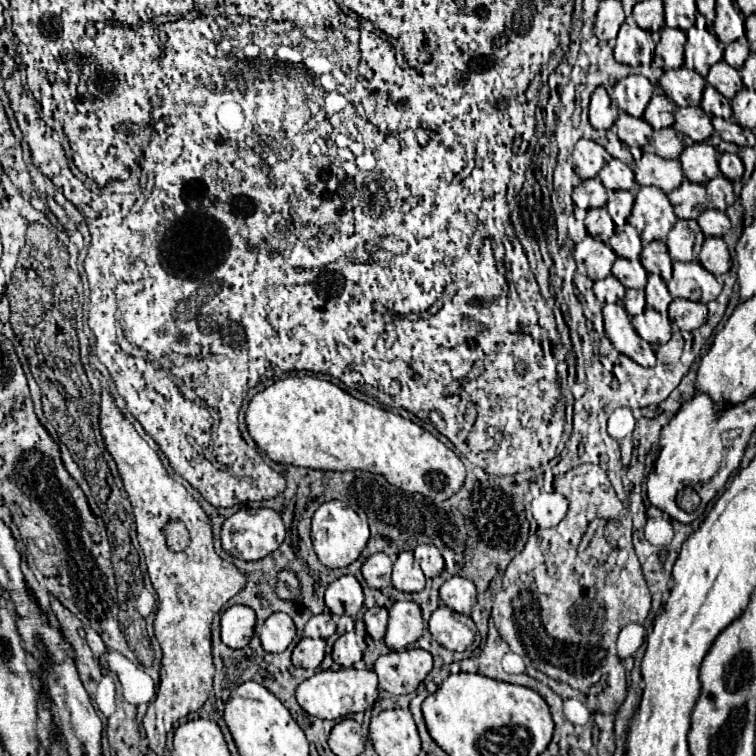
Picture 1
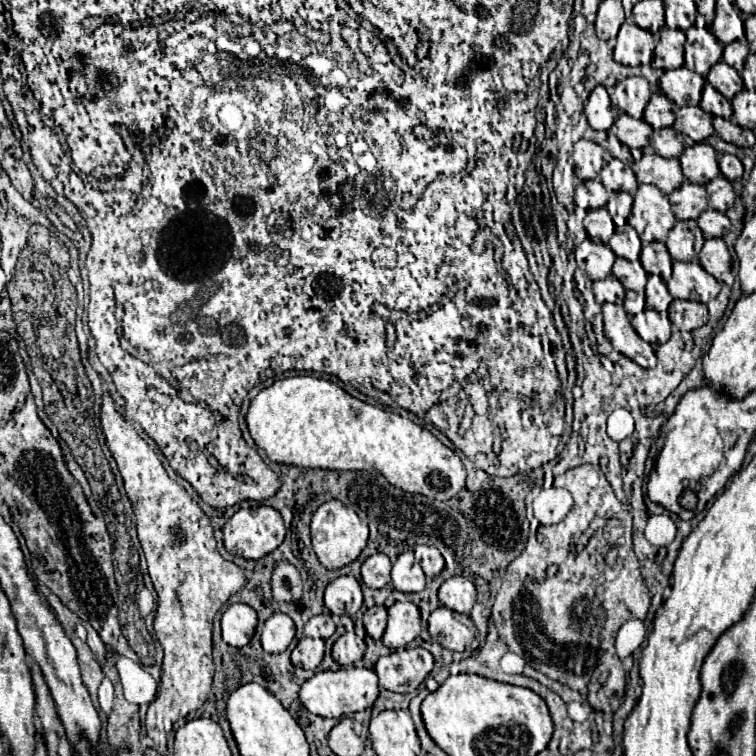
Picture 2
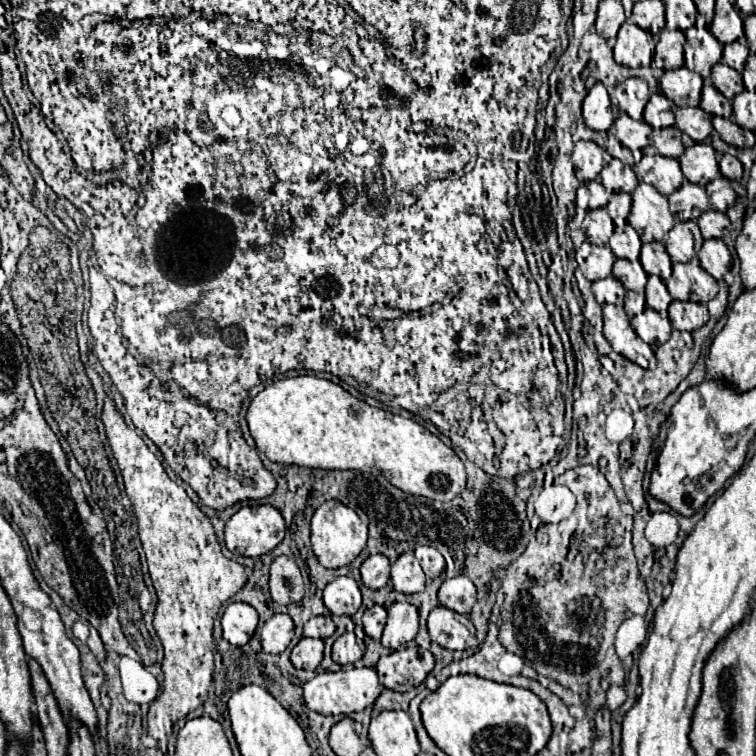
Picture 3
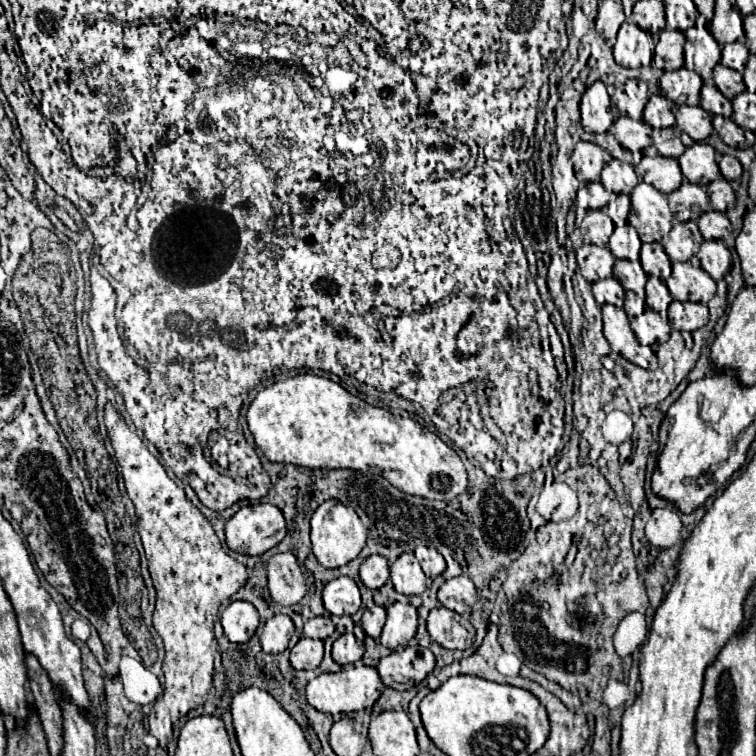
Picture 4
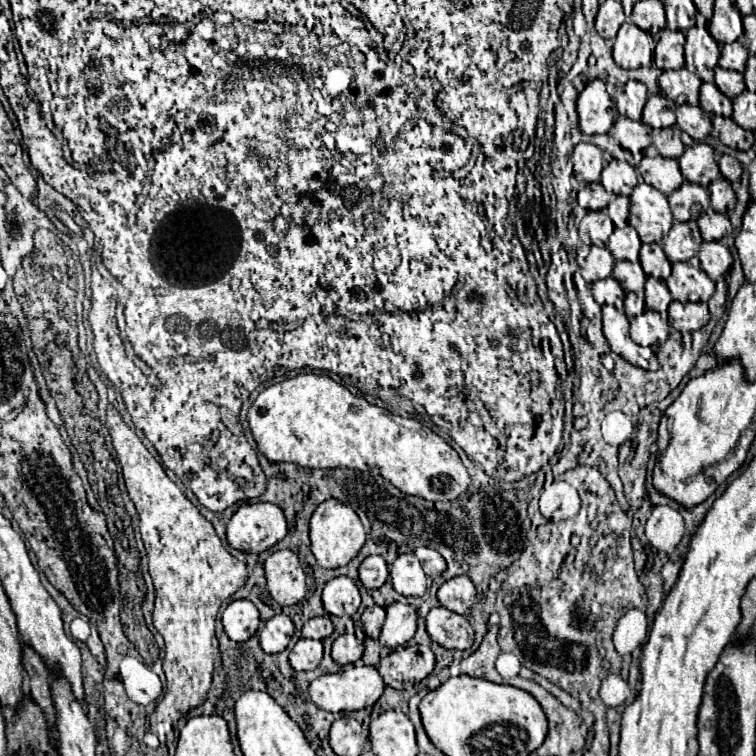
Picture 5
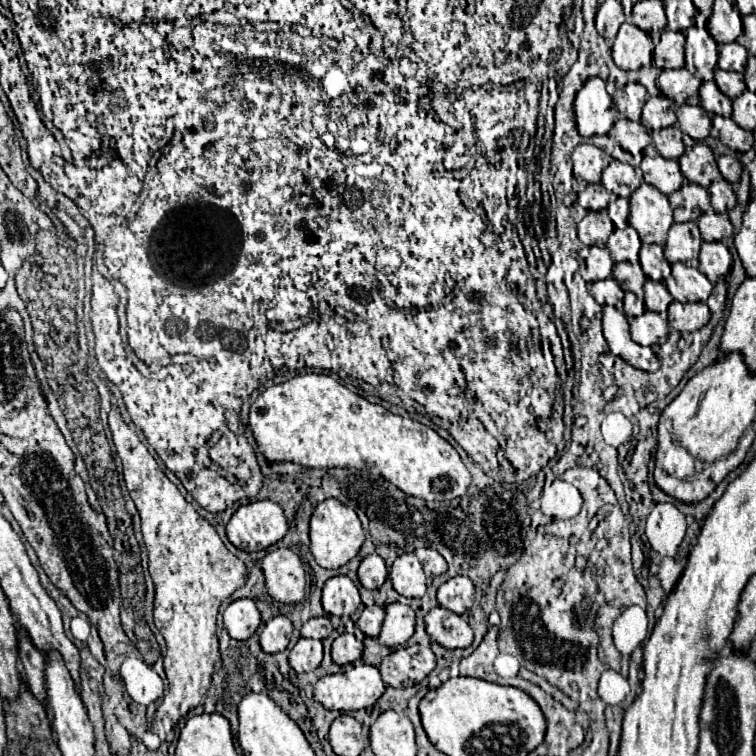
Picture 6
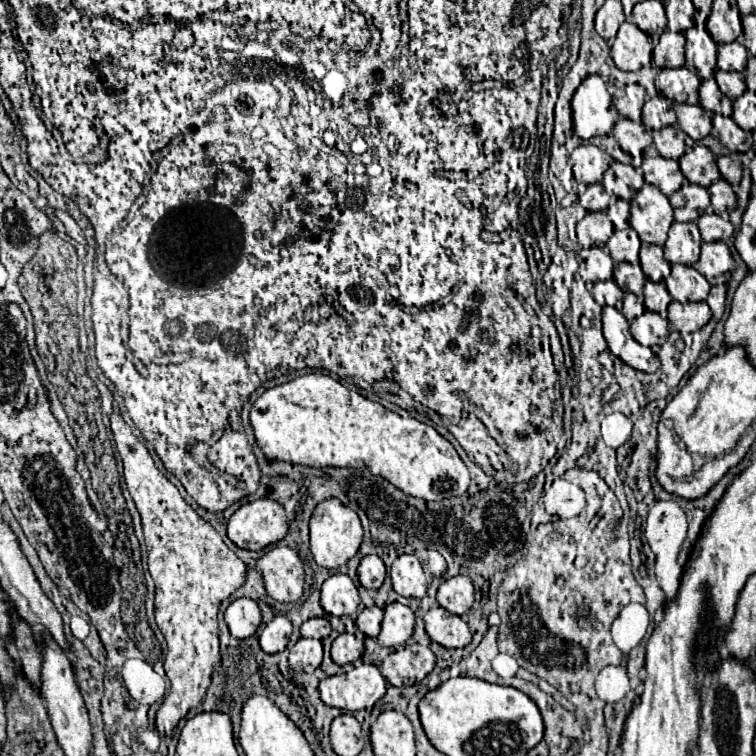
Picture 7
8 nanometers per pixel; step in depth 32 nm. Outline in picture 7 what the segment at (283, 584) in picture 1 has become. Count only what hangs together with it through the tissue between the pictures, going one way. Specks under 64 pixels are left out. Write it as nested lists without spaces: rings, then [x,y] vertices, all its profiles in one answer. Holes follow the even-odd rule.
[[[274,546],[256,560],[266,592],[278,602],[296,602],[304,590],[302,560],[288,546]]]

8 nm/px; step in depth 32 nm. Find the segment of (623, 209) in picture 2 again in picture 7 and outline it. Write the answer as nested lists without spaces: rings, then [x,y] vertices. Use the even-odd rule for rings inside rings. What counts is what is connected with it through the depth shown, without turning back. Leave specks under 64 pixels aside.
[[[619,199],[607,209],[608,217],[618,230],[624,230],[630,226],[630,203],[629,201]]]

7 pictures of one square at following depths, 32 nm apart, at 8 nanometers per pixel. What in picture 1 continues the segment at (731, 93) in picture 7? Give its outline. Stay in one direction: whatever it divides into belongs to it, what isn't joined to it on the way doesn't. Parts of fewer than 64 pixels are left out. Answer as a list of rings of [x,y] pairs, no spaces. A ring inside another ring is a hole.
[[[724,62],[714,64],[710,68],[706,80],[708,80],[708,84],[712,84],[726,98],[734,98],[734,94],[744,88],[738,70],[732,68],[732,66],[728,66],[728,64],[724,64]]]

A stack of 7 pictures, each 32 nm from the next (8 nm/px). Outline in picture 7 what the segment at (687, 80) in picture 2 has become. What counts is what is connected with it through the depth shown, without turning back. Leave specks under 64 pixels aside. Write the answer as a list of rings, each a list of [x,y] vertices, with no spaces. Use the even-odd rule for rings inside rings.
[[[664,68],[656,78],[656,90],[668,100],[686,96],[686,104],[698,104],[700,78],[688,68]]]

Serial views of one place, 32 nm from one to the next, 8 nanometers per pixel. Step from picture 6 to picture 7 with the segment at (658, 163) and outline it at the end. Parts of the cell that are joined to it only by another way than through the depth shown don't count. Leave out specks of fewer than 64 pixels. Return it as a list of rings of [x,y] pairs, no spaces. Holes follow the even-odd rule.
[[[662,156],[646,158],[642,164],[642,172],[644,172],[644,180],[660,188],[660,192],[666,196],[676,192],[684,182],[684,174],[680,172],[678,160],[668,160]]]

